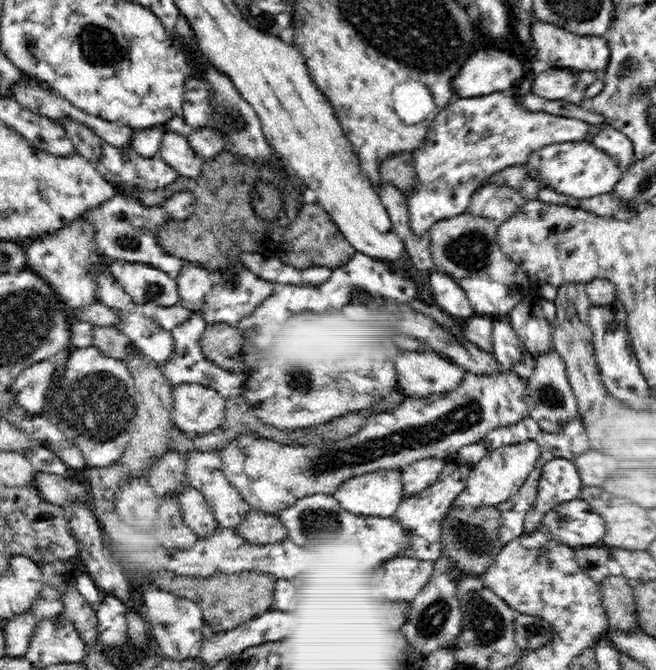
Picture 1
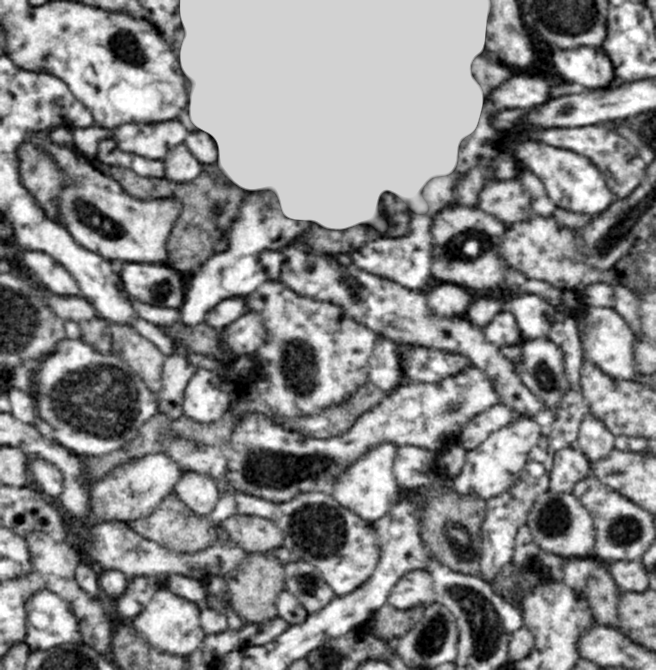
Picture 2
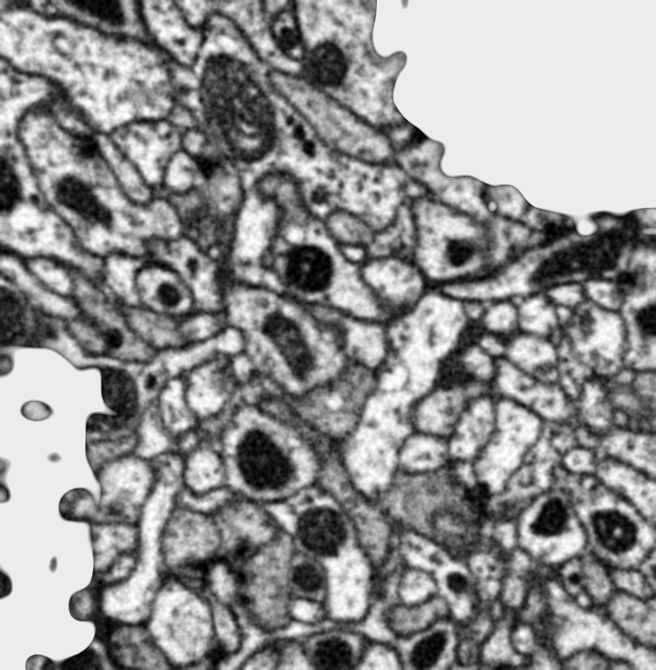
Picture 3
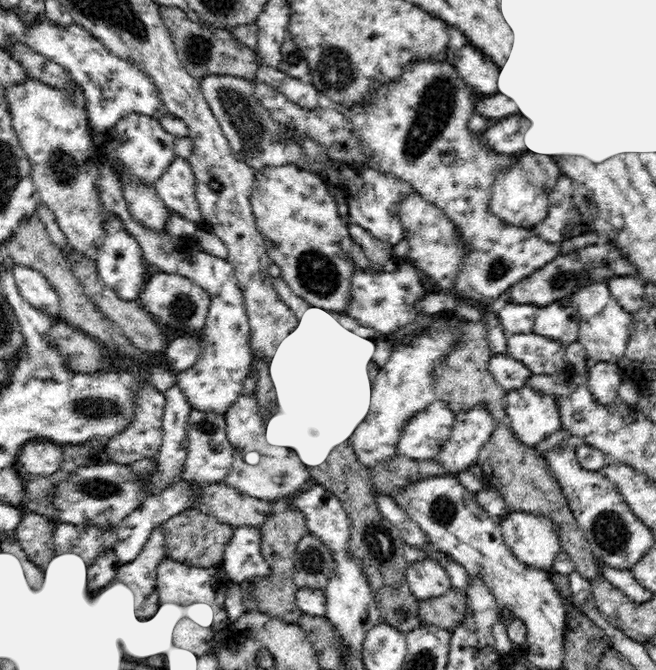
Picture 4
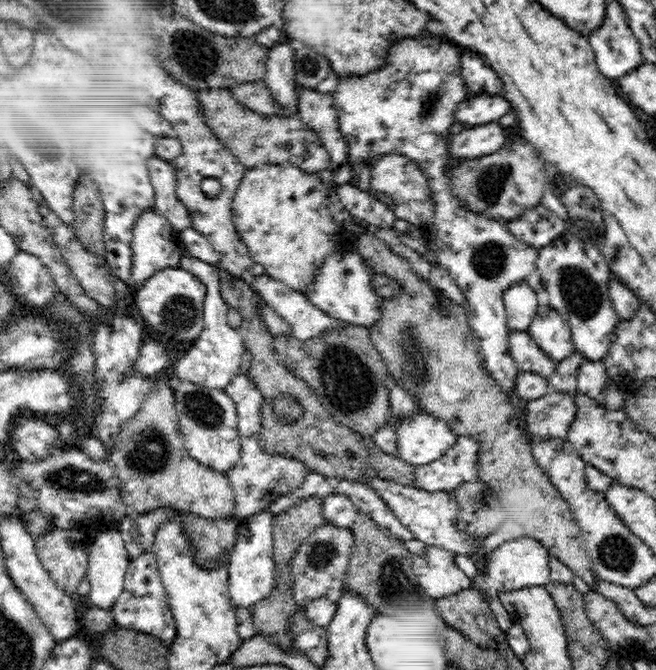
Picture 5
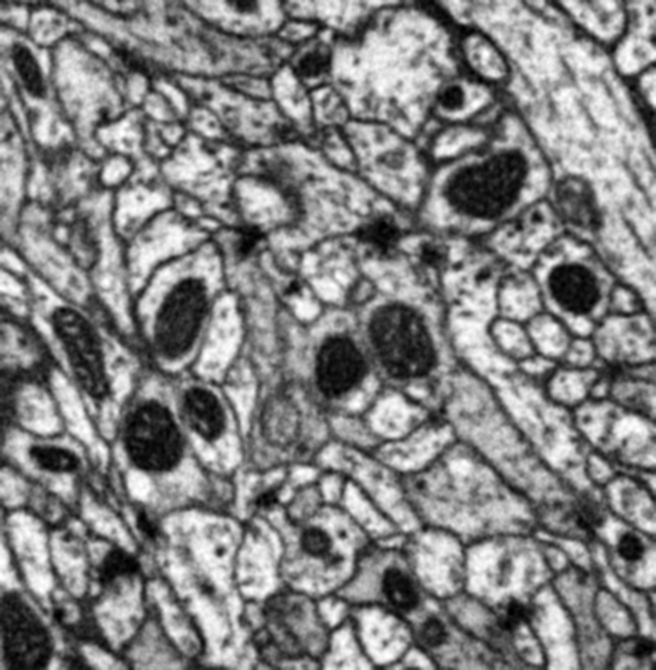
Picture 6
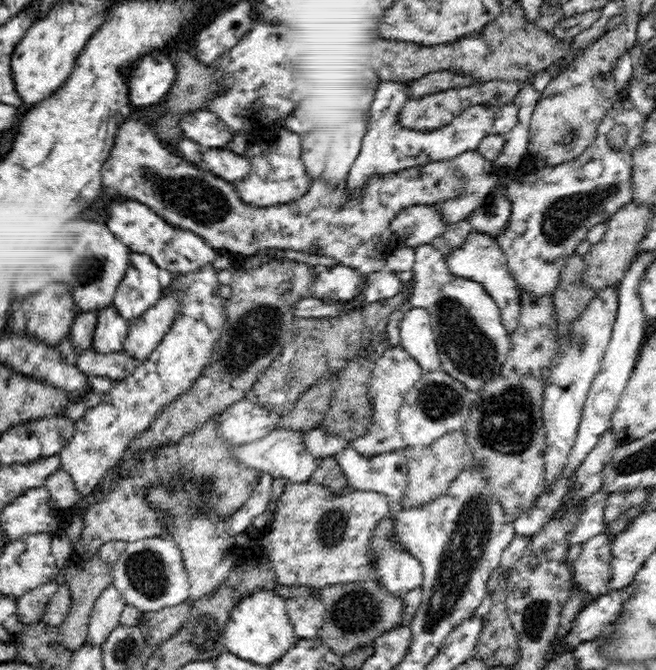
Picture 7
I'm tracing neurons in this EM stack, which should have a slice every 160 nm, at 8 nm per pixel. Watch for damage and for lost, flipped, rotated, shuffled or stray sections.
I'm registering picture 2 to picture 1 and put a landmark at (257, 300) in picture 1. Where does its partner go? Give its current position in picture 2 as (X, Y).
(254, 298)

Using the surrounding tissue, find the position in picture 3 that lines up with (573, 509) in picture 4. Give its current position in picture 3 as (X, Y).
(576, 513)

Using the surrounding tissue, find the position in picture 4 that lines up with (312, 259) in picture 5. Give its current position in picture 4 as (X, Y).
(326, 269)

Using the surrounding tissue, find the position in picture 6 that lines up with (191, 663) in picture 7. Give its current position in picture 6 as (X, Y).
(454, 662)

